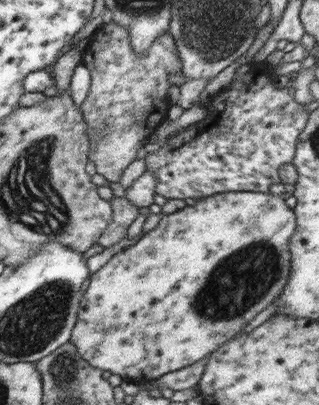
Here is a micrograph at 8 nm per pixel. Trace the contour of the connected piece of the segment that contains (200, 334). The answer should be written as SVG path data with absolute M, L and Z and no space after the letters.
M228 191L199 198L196 203L188 204L171 214L163 214L154 229L142 234L136 243L113 255L102 268L89 276L70 342L76 346L80 358L86 360L90 366L137 383L154 381L162 375L200 362L200 359L206 358L224 343L232 340L236 334L242 332L247 323L271 305L284 291L288 277L290 277L291 251L289 246L296 228L297 219L293 209L288 208L282 195L275 196L269 192Z

